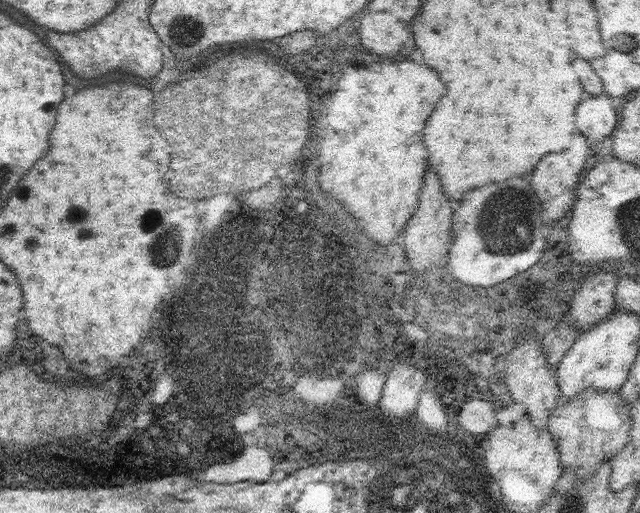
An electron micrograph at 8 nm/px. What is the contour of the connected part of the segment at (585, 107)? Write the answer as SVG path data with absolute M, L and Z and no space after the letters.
M606 92L601 93L599 96L585 95L583 102L577 106L575 124L579 124L577 128L581 130L581 134L585 134L585 136L591 140L589 146L597 142L605 142L605 140L611 137L618 123L618 104Z

